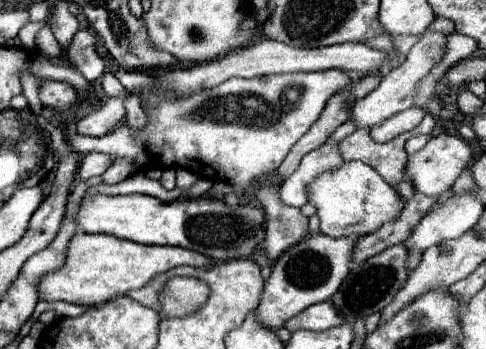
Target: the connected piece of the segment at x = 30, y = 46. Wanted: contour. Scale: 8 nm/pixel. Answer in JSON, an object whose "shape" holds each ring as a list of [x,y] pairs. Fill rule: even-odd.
{"shape":[[[48,21],[28,23],[26,27],[22,27],[22,29],[20,29],[18,39],[22,41],[22,47],[24,47],[26,51],[34,51],[34,47],[36,47],[36,33],[38,33],[38,31],[40,31],[44,25],[48,25]]]}

